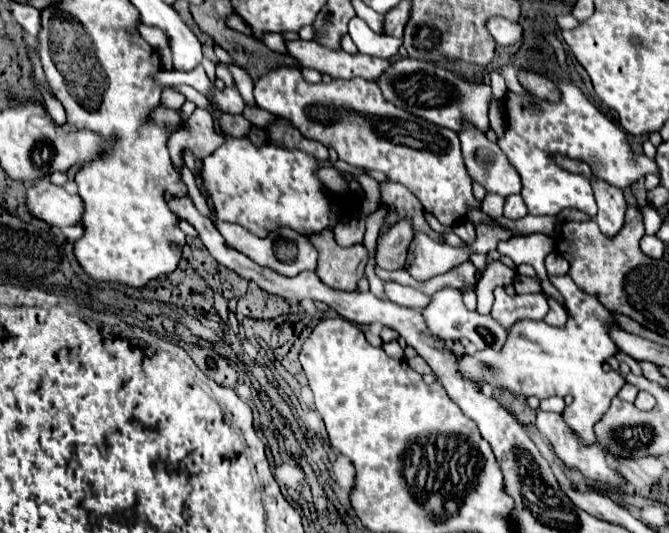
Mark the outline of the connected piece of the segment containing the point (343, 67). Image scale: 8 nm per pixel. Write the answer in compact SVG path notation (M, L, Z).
M285 40L289 56L299 60L303 66L315 68L331 78L355 78L361 76L365 80L375 80L385 68L389 68L389 60L365 56L365 54L347 54L343 50L321 48L315 42L307 40Z

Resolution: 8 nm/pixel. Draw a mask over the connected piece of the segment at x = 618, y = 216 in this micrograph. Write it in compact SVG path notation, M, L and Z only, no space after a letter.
M593 178L593 192L595 192L595 200L599 206L599 212L595 216L595 222L599 226L599 230L605 236L615 236L619 232L619 228L623 226L623 216L625 216L625 198L623 192L617 190L615 186L607 184L605 180L597 180Z

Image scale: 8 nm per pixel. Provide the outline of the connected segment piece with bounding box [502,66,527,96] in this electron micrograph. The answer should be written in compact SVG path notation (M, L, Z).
M505 66L502 70L508 90L520 96L527 95L527 91L521 86L517 78L517 69L514 66Z

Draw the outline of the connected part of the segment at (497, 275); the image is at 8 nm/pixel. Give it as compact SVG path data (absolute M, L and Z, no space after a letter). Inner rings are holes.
M491 260L486 271L475 288L477 294L477 312L489 314L494 302L494 289L498 286L512 284L516 273L500 261Z

